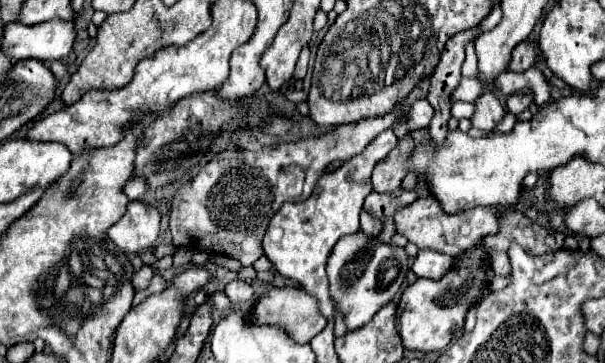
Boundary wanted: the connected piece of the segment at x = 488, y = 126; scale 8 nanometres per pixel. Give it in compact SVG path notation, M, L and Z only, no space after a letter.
M483 92L475 100L475 112L471 116L471 122L475 128L481 128L485 132L493 132L495 124L503 118L503 114L505 114L505 108L497 100L497 96L493 92Z

